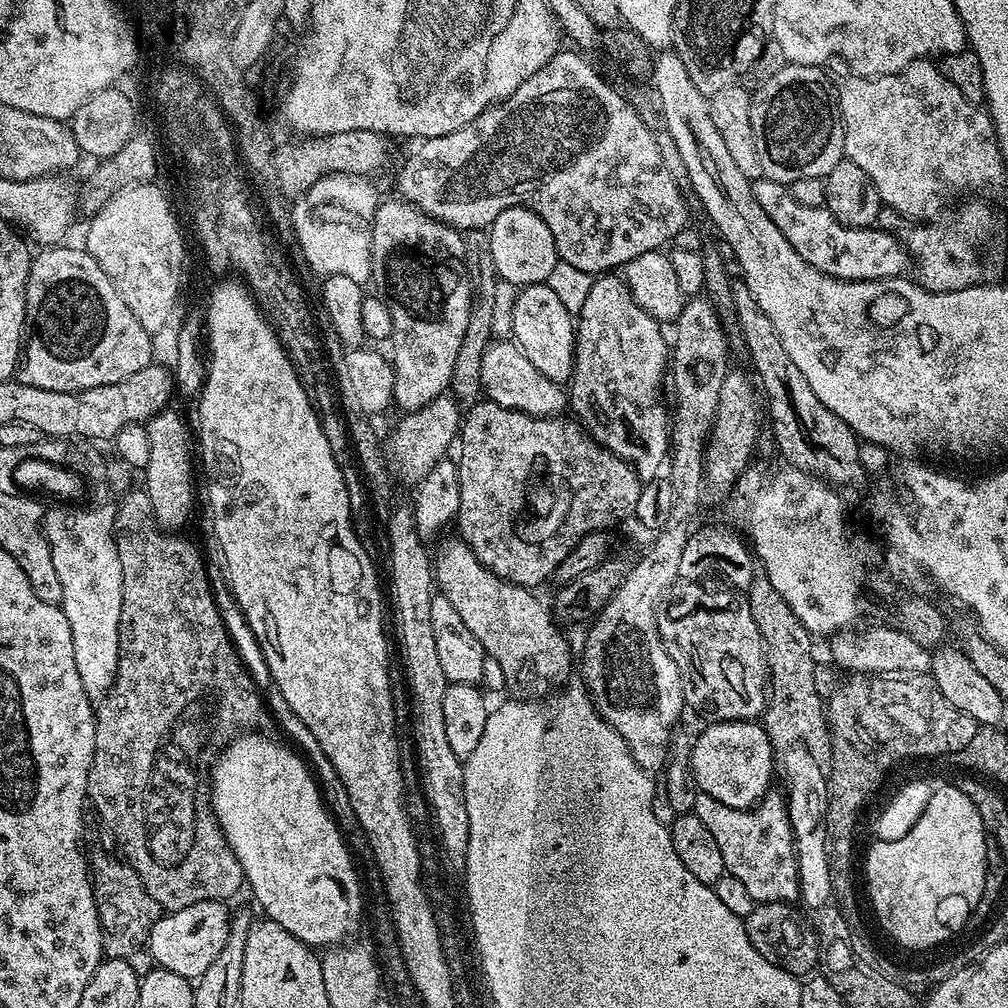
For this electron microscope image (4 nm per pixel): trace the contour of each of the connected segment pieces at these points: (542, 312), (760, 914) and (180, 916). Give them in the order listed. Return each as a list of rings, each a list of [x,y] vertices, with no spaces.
[[[547,282],[521,287],[516,294],[513,306],[511,339],[520,348],[522,355],[530,360],[534,370],[541,371],[546,378],[553,380],[558,385],[571,381],[572,369],[576,367],[576,330],[574,316],[563,306],[561,299]]]
[[[784,901],[782,903],[757,903],[745,917],[744,929],[750,944],[768,962],[786,970],[797,978],[809,975],[819,963],[818,938],[811,923],[801,909]]]
[[[218,900],[200,901],[194,906],[161,915],[149,931],[147,942],[153,965],[193,982],[199,980],[202,974],[206,974],[210,962],[218,958],[222,946],[226,946],[230,923],[230,908],[227,907],[227,903]]]

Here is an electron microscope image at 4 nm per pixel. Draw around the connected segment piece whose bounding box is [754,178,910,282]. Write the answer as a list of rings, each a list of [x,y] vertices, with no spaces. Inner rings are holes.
[[[761,178],[755,181],[756,197],[762,210],[770,214],[774,226],[786,234],[790,246],[798,250],[818,270],[839,280],[866,280],[879,282],[900,278],[910,268],[910,253],[903,243],[899,244],[880,226],[871,228],[847,228],[828,213],[827,207],[807,208],[802,206],[791,191],[777,180]]]

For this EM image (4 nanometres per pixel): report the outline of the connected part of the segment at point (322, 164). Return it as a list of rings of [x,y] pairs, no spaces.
[[[350,130],[324,136],[308,136],[304,142],[280,145],[273,151],[273,175],[285,197],[298,198],[310,186],[329,173],[352,176],[372,176],[386,167],[391,156],[391,139],[383,133],[370,130]]]

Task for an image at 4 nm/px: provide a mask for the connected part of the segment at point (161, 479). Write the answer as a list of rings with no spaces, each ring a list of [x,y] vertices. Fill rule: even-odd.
[[[165,410],[158,415],[152,417],[151,420],[147,421],[148,433],[150,434],[150,462],[142,470],[142,476],[144,476],[144,481],[142,481],[142,487],[145,492],[147,492],[148,497],[152,499],[152,509],[156,515],[156,520],[159,521],[160,527],[165,530],[180,530],[180,527],[188,520],[188,515],[192,512],[192,452],[194,456],[194,448],[188,445],[188,428],[184,425],[184,420],[179,416],[178,413],[172,412],[173,410]]]

